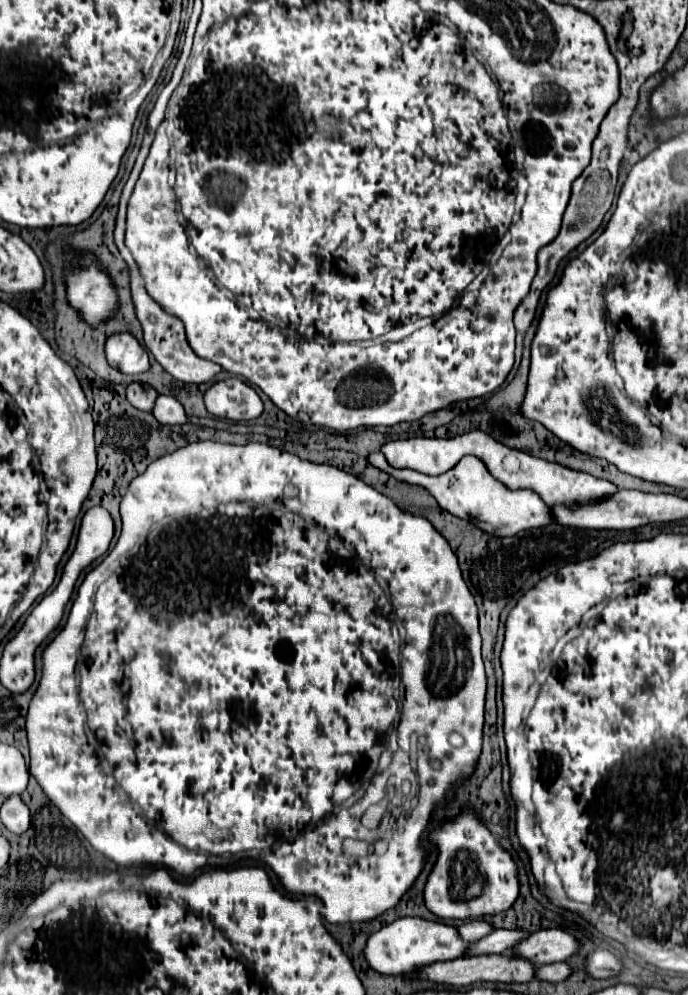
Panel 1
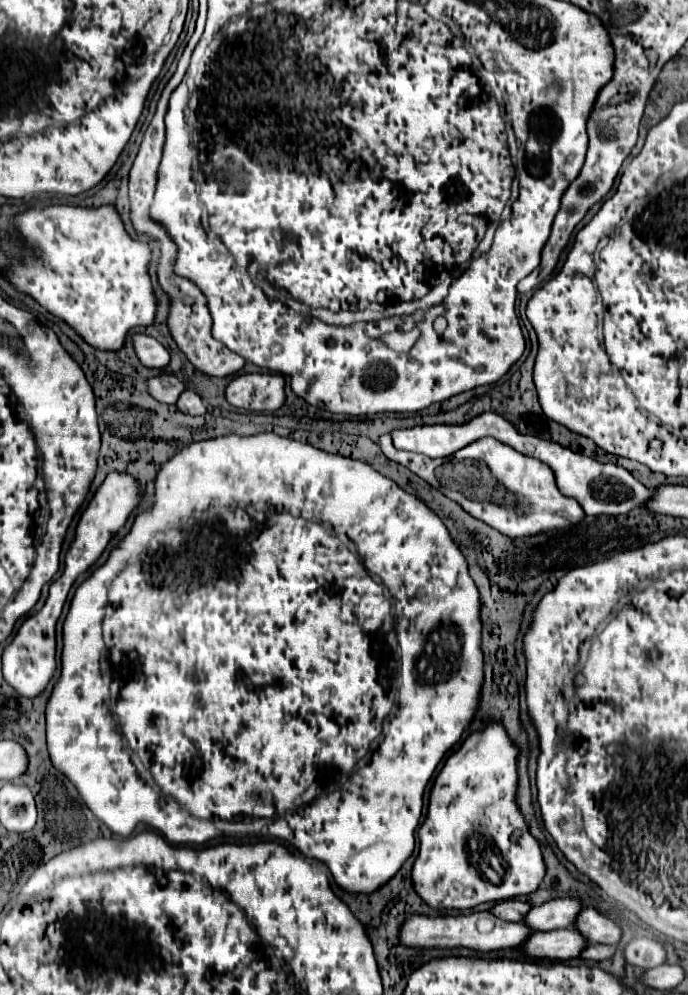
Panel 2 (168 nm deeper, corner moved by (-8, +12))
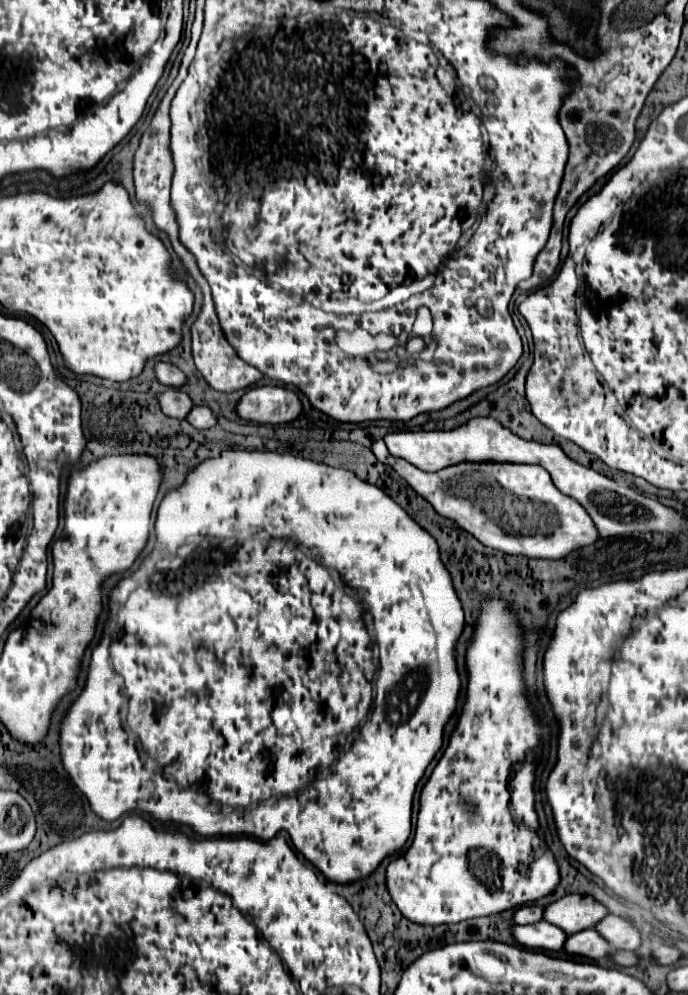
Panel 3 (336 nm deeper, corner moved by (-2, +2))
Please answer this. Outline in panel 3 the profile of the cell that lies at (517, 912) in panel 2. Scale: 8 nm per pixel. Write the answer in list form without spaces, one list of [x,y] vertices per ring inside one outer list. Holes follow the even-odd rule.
[[[538,904],[524,906],[524,908],[516,910],[514,922],[516,924],[536,924],[542,920],[542,914],[544,914],[544,906],[538,906]]]

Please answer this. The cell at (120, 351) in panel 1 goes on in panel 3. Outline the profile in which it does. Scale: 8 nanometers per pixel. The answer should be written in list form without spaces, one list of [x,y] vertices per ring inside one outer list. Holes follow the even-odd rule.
[[[156,362],[156,378],[166,384],[166,386],[172,386],[172,388],[182,388],[188,378],[182,370],[178,370],[174,364],[168,364],[168,362]]]

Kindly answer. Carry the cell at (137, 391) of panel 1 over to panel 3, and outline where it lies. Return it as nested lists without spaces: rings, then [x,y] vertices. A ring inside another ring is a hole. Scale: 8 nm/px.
[[[168,388],[160,396],[160,408],[162,408],[162,412],[166,416],[178,418],[178,420],[184,420],[188,416],[188,412],[192,410],[192,406],[194,406],[194,402],[190,400],[190,396],[184,394],[178,388]]]

